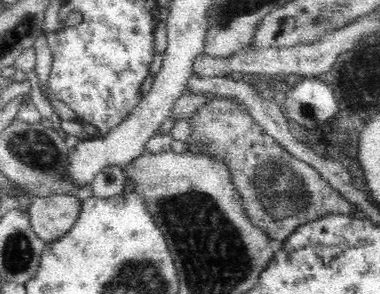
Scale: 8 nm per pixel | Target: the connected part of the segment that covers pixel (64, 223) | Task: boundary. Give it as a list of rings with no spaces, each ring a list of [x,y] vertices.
[[[74,196],[33,198],[29,209],[31,227],[40,240],[48,243],[62,238],[76,224],[82,201]]]

